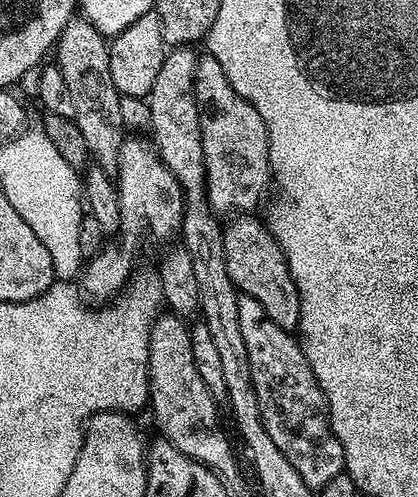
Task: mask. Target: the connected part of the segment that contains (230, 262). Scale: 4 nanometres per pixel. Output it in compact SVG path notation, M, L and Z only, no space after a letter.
M260 220L256 227L231 227L226 223L221 230L221 235L226 271L234 281L237 290L243 295L254 297L267 311L276 310L280 299L280 284L289 284L294 277L289 273L285 255L267 228L267 224Z

